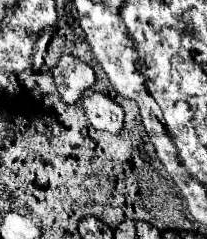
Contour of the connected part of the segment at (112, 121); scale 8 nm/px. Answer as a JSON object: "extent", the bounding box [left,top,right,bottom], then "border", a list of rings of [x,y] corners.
{"extent":[79,89,123,135],"border":[[[87,89],[79,105],[83,107],[89,123],[93,125],[95,131],[107,131],[113,135],[119,135],[123,129],[123,109],[105,97],[103,93],[97,93],[93,89]]]}

